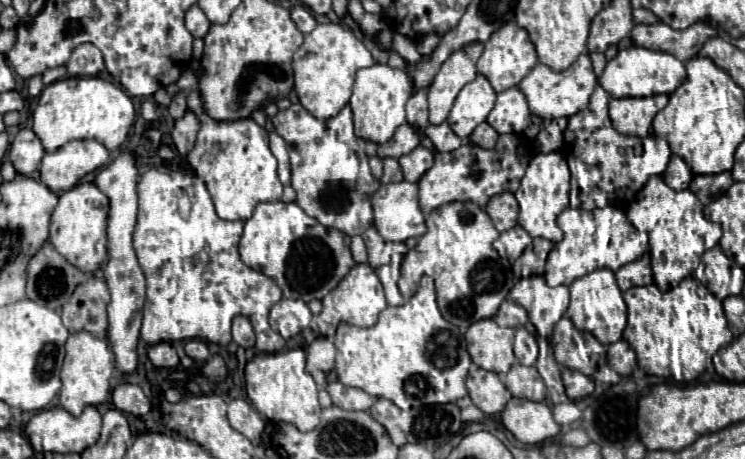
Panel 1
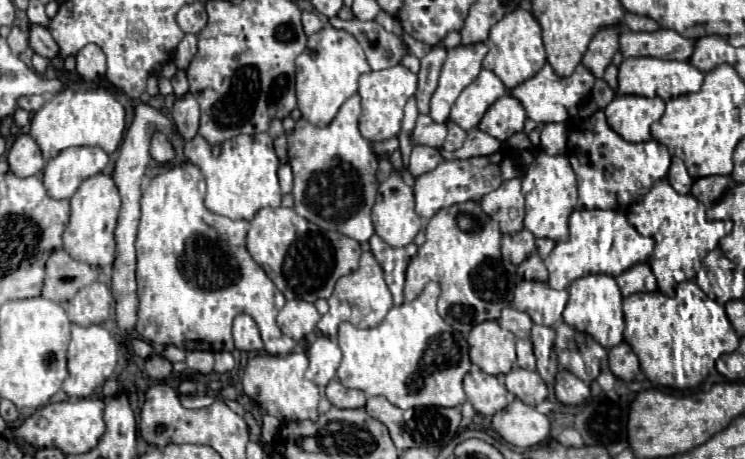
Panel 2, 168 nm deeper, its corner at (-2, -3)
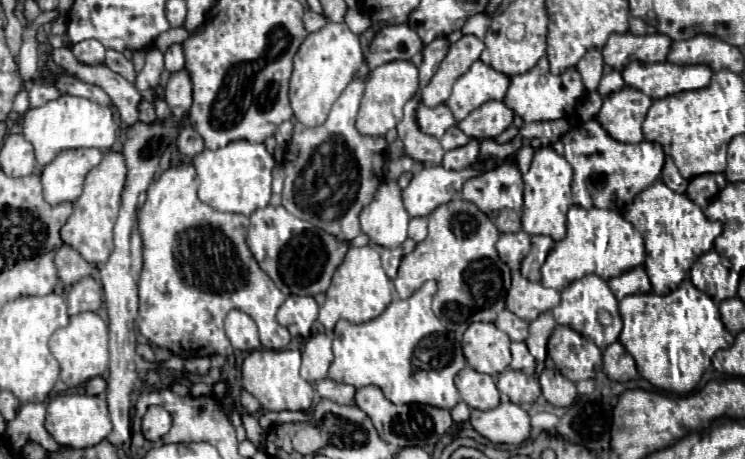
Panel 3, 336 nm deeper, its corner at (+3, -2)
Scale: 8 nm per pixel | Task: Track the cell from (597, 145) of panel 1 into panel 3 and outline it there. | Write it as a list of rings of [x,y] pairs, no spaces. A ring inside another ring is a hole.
[[[596,119],[568,131],[562,137],[562,143],[564,157],[574,169],[574,203],[584,209],[624,209],[640,191],[650,187],[660,177],[660,171],[664,167],[664,151],[660,143],[642,141],[636,145],[628,145],[614,141]]]

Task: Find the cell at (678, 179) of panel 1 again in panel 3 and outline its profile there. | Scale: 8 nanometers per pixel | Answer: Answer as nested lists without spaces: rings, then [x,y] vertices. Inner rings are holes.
[[[666,157],[666,163],[664,163],[664,169],[662,169],[662,181],[676,193],[686,193],[686,187],[688,187],[688,181],[680,175],[678,167],[674,165],[674,161],[670,157]]]

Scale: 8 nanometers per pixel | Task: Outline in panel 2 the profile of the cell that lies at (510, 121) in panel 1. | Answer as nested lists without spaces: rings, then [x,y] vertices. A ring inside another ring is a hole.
[[[505,94],[485,112],[483,120],[479,122],[479,128],[503,142],[513,134],[521,132],[525,120],[527,120],[527,114],[521,102],[511,94]]]

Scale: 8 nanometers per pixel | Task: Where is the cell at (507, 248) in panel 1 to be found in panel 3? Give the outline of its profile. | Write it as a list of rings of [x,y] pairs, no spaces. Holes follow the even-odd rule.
[[[524,231],[502,233],[496,243],[496,249],[500,260],[506,263],[512,271],[518,271],[522,259],[530,251],[530,235]]]

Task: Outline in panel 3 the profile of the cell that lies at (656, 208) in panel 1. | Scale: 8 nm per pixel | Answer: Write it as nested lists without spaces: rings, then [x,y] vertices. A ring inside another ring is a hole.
[[[660,179],[646,191],[636,195],[636,199],[626,207],[624,219],[630,221],[646,243],[646,273],[650,275],[652,291],[656,295],[666,295],[674,291],[682,279],[688,275],[692,263],[706,251],[712,249],[714,239],[722,233],[720,221],[708,221],[702,209],[690,201],[686,195],[670,191]]]

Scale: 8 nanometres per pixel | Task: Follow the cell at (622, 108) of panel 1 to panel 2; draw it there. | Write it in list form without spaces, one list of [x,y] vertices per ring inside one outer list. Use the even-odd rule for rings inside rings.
[[[617,94],[605,108],[609,126],[627,142],[647,142],[651,138],[651,124],[665,112],[661,98],[643,98]]]

